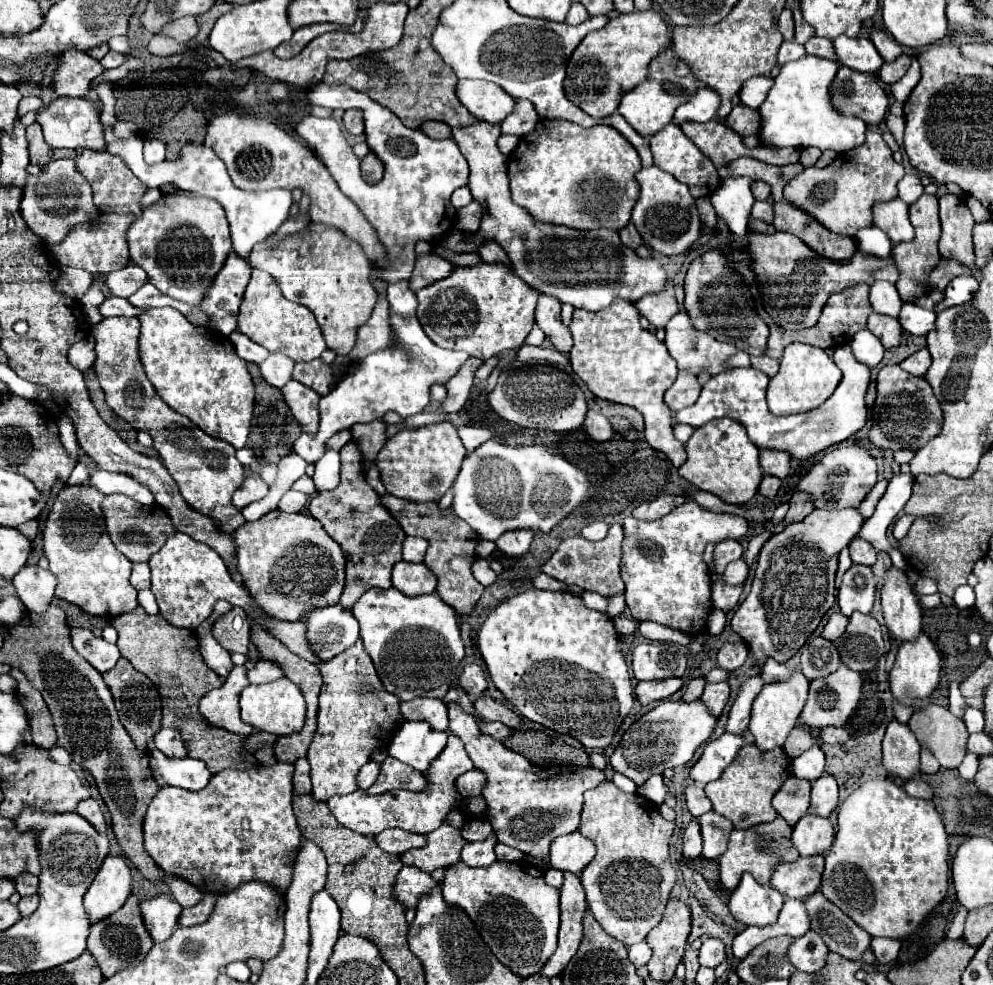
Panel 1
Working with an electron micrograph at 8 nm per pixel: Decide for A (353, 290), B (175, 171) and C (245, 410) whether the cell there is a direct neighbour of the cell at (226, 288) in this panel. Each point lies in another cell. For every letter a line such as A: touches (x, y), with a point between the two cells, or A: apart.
A: touches (249, 263)
B: touches (237, 255)
C: touches (219, 332)

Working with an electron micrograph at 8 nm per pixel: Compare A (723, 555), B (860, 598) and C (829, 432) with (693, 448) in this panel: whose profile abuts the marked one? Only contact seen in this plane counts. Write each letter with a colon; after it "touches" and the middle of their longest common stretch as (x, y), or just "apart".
A: apart
B: apart
C: touches (737, 422)

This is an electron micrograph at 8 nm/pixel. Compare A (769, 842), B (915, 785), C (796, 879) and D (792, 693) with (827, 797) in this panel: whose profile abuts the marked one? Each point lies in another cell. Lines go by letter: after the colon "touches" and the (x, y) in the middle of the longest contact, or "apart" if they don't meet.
A: apart
B: apart
C: apart
D: apart

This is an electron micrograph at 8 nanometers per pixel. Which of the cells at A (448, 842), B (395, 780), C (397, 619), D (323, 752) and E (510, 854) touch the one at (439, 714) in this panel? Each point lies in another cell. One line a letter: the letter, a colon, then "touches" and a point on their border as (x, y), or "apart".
A: apart
B: apart
C: touches (421, 696)
D: touches (401, 712)
E: apart

